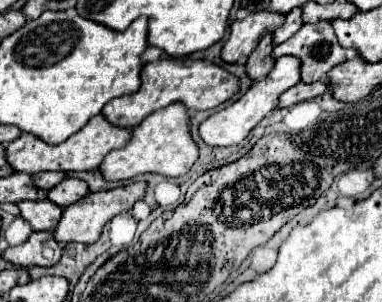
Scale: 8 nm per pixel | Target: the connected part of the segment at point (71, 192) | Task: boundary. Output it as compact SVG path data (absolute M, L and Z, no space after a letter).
M68 177L48 191L48 199L60 207L68 207L88 193L88 183L78 177Z

